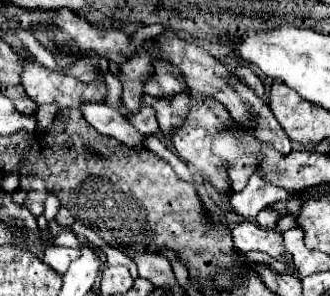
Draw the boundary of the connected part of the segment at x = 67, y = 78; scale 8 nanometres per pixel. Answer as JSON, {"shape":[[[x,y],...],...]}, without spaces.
{"shape":[[[23,59],[21,81],[25,85],[27,95],[37,103],[59,103],[57,113],[65,113],[67,109],[79,109],[81,101],[103,101],[105,99],[105,81],[101,71],[97,71],[97,79],[93,83],[83,83],[63,71],[53,71],[39,61]]]}

